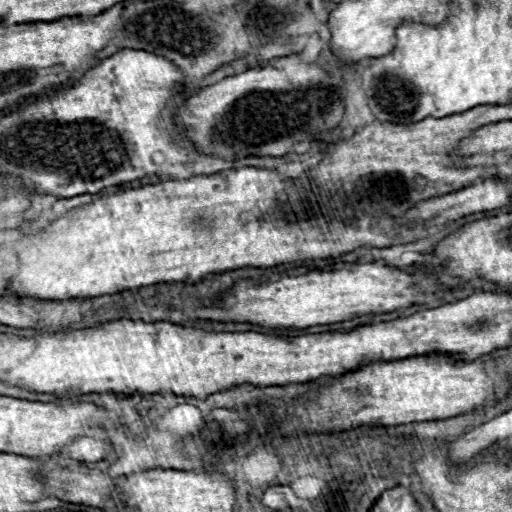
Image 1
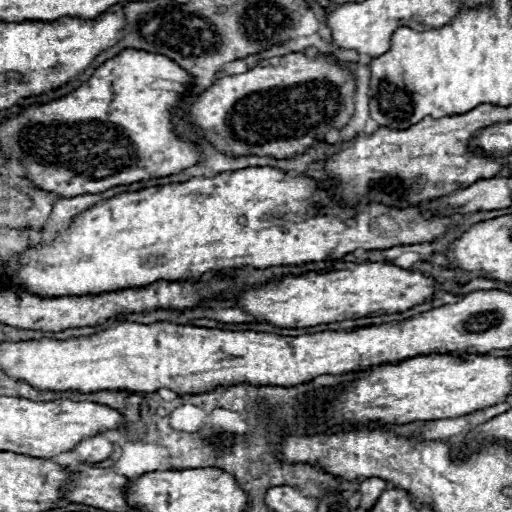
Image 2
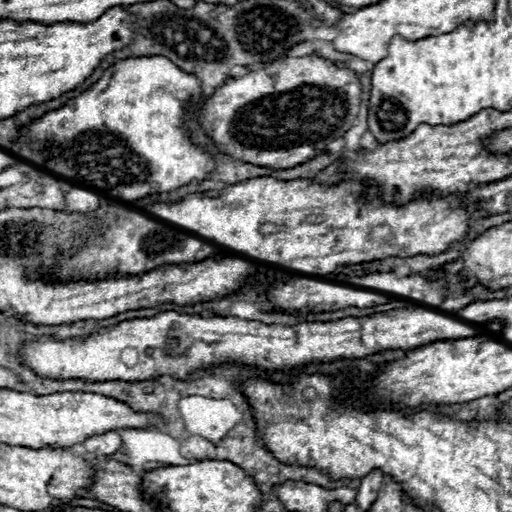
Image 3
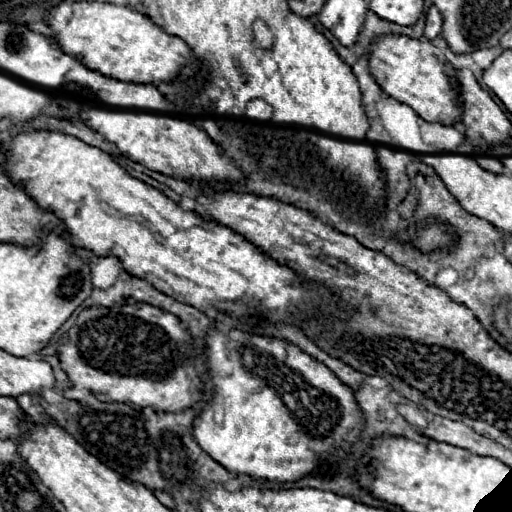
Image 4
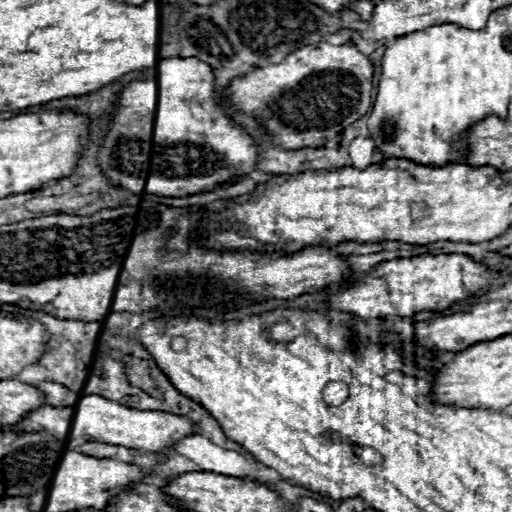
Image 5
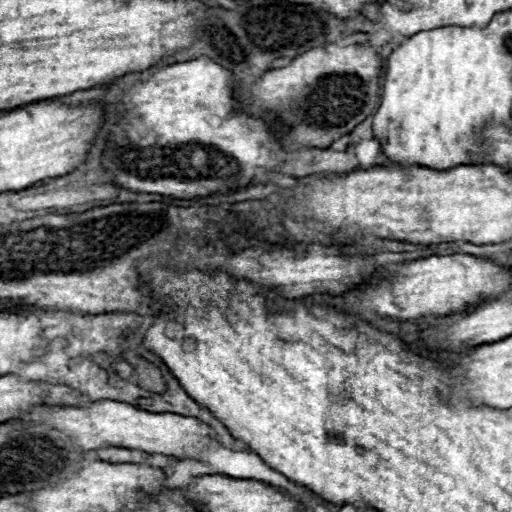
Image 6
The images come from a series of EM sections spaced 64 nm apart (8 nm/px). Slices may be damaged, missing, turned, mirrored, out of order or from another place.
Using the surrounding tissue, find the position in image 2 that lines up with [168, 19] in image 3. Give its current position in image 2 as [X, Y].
[169, 16]

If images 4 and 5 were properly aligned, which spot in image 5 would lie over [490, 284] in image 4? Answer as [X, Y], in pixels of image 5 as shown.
[53, 355]

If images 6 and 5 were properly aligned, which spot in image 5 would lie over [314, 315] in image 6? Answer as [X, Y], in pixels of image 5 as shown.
[309, 314]

